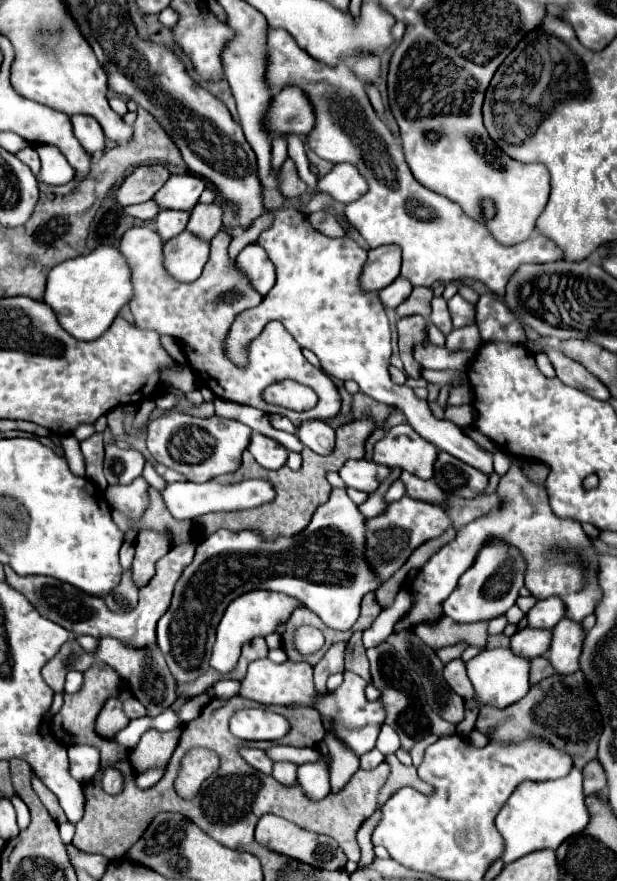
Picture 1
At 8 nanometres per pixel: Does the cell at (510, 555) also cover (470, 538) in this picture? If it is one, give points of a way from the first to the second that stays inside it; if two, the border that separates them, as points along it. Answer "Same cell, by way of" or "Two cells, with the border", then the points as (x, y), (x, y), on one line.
Two cells, with the border (461, 577), (474, 564), (480, 548), (485, 546), (489, 539), (500, 537), (508, 542), (508, 544), (517, 546), (524, 555), (527, 562), (525, 587)

